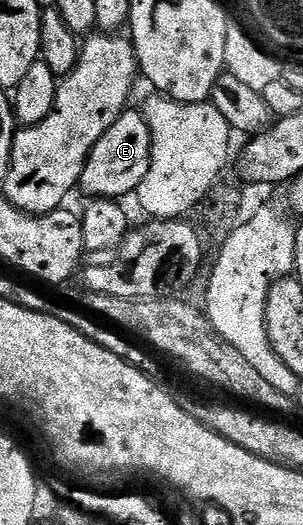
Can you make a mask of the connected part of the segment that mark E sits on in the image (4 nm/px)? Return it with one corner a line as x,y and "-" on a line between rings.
125,108
124,112
114,119
114,123
94,143
90,155
84,164
84,170
80,176
79,192
89,193
89,198
119,199
127,193
134,193
146,179
146,171
150,171
150,159
152,158
152,132
144,122
143,112

